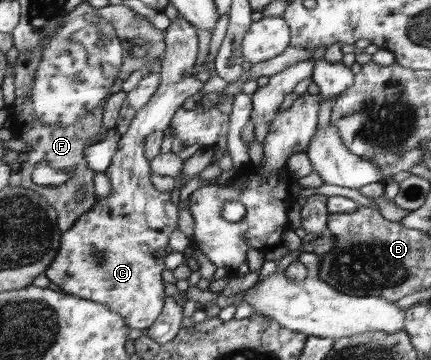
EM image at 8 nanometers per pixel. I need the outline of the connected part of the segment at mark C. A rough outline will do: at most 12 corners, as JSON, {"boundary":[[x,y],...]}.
{"boundary":[[165,30],[161,84],[46,275],[145,331],[161,316],[177,205],[146,137],[204,82],[198,34]]}

